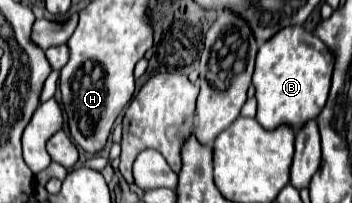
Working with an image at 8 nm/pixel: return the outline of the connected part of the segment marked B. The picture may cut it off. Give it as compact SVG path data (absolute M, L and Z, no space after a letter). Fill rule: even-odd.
M301 26L283 28L257 52L253 72L253 86L257 90L255 120L267 130L275 130L281 124L287 124L297 132L309 120L315 120L323 110L331 86L331 72L333 54L319 38L305 32Z

